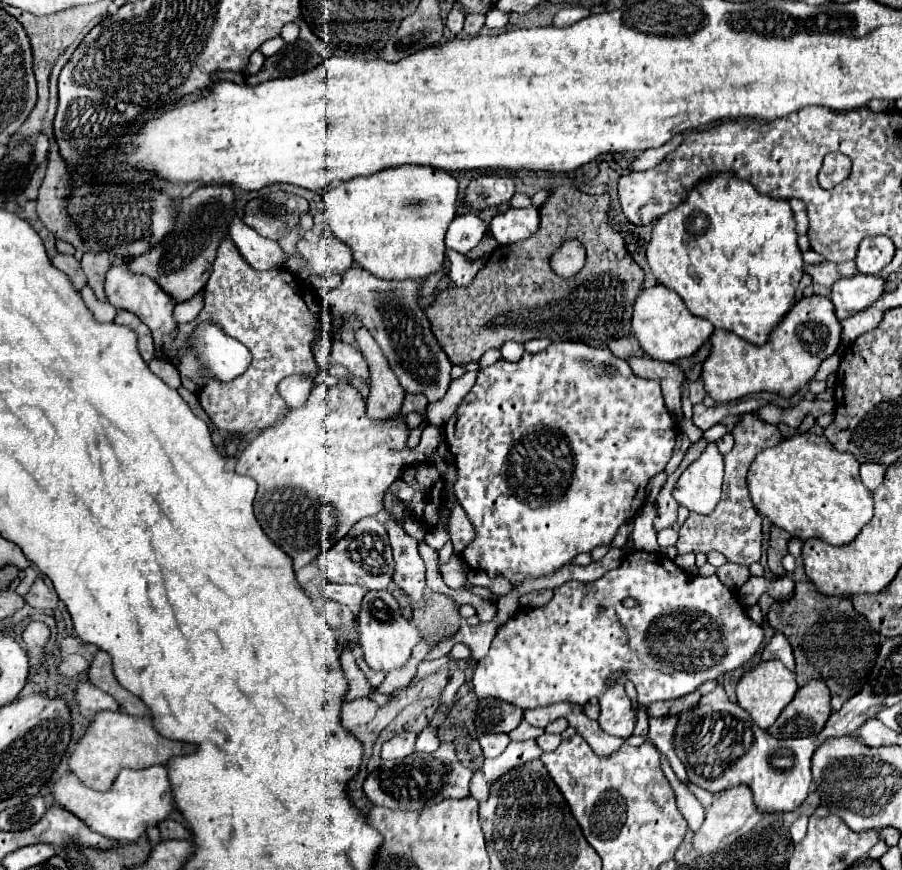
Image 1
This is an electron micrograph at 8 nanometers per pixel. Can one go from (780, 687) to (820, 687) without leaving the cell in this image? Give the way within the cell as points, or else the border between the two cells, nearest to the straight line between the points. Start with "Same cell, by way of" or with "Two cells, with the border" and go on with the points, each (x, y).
Two cells, with the border (768, 731), (774, 725), (774, 722), (777, 722), (778, 718), (781, 717), (782, 710), (785, 710), (786, 706), (793, 702), (799, 687)

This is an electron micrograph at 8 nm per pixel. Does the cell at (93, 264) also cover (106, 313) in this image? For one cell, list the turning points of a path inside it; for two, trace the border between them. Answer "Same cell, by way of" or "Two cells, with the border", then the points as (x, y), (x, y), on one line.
Two cells, with the border (87, 285), (94, 291), (94, 294), (100, 300), (107, 301)

